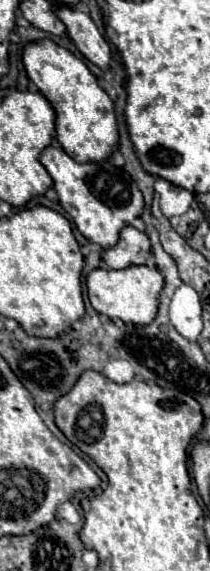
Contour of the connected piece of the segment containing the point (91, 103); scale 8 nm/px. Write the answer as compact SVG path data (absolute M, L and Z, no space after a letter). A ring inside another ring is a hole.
M40 39L26 43L22 53L24 69L40 89L40 93L50 101L56 111L56 139L62 149L78 163L102 161L110 151L118 149L118 127L114 115L114 103L98 85L92 71L72 55L68 49L56 45L50 39Z

